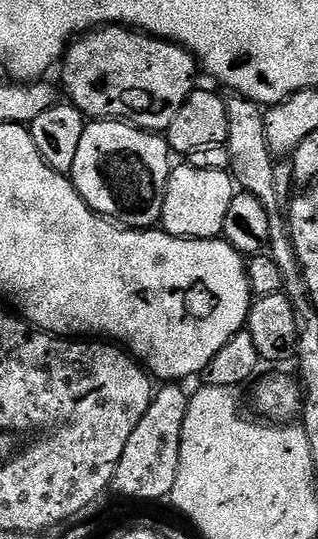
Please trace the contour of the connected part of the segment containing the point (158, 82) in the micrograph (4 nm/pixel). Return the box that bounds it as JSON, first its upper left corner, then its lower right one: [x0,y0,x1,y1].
[66,25,200,133]

